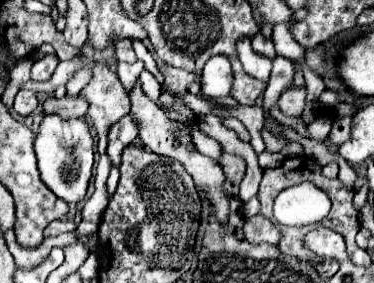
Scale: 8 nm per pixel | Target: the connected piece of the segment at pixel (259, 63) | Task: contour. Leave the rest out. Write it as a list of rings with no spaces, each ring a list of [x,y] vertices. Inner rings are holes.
[[[240,40],[240,42],[238,42],[238,56],[240,56],[240,62],[242,62],[244,70],[246,70],[250,76],[254,76],[254,78],[258,78],[258,80],[262,80],[262,82],[268,84],[270,72],[272,72],[272,62],[266,60],[264,56],[258,56],[258,54],[252,50],[250,40]]]

